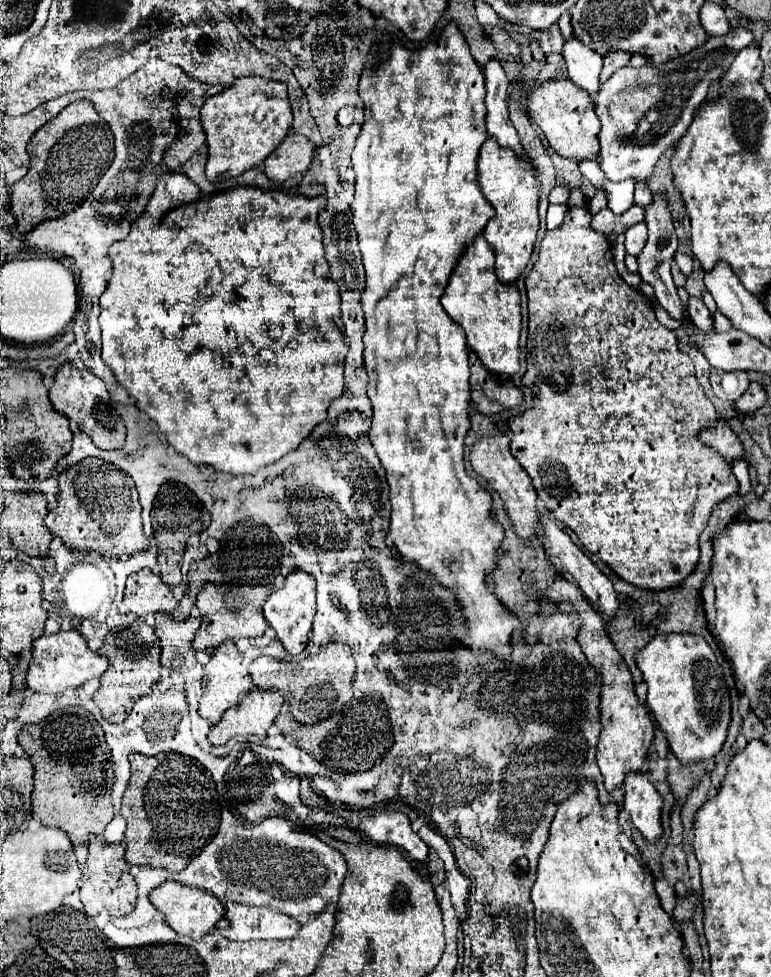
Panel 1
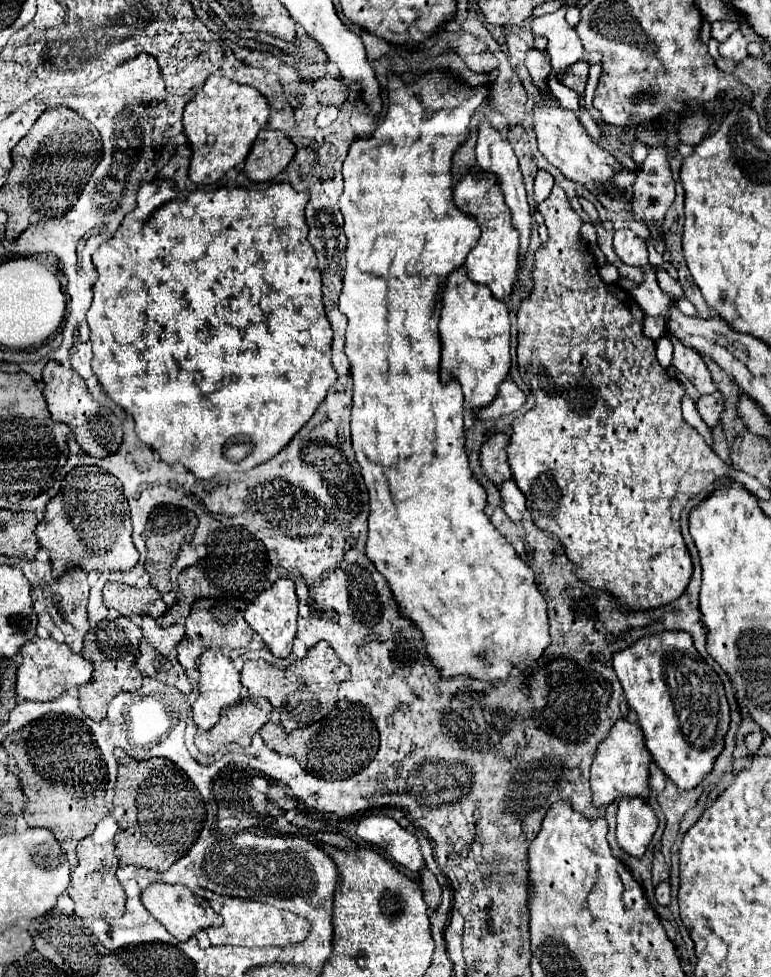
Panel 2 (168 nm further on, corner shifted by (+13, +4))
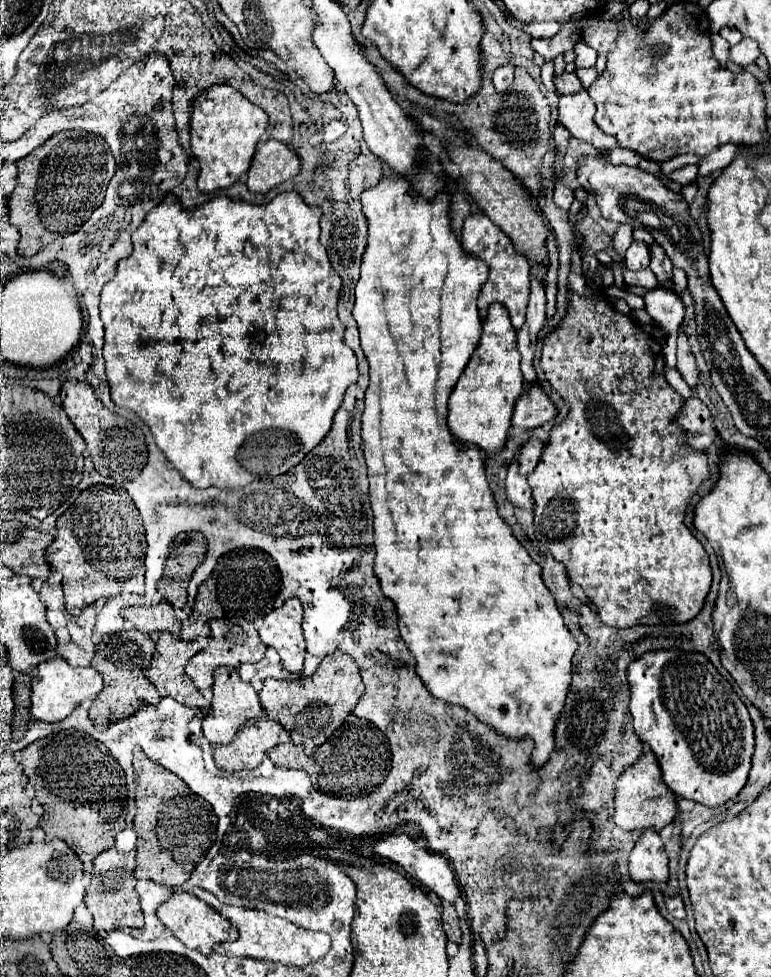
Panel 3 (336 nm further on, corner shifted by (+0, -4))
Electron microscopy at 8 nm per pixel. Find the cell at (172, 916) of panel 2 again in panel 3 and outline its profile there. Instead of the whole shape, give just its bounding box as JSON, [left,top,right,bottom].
[157,893,237,955]

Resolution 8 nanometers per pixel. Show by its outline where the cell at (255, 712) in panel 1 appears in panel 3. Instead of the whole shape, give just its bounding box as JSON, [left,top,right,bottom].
[235,719,281,767]

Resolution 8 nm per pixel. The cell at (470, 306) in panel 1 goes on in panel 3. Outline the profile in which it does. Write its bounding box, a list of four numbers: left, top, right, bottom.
[449,303,523,453]

